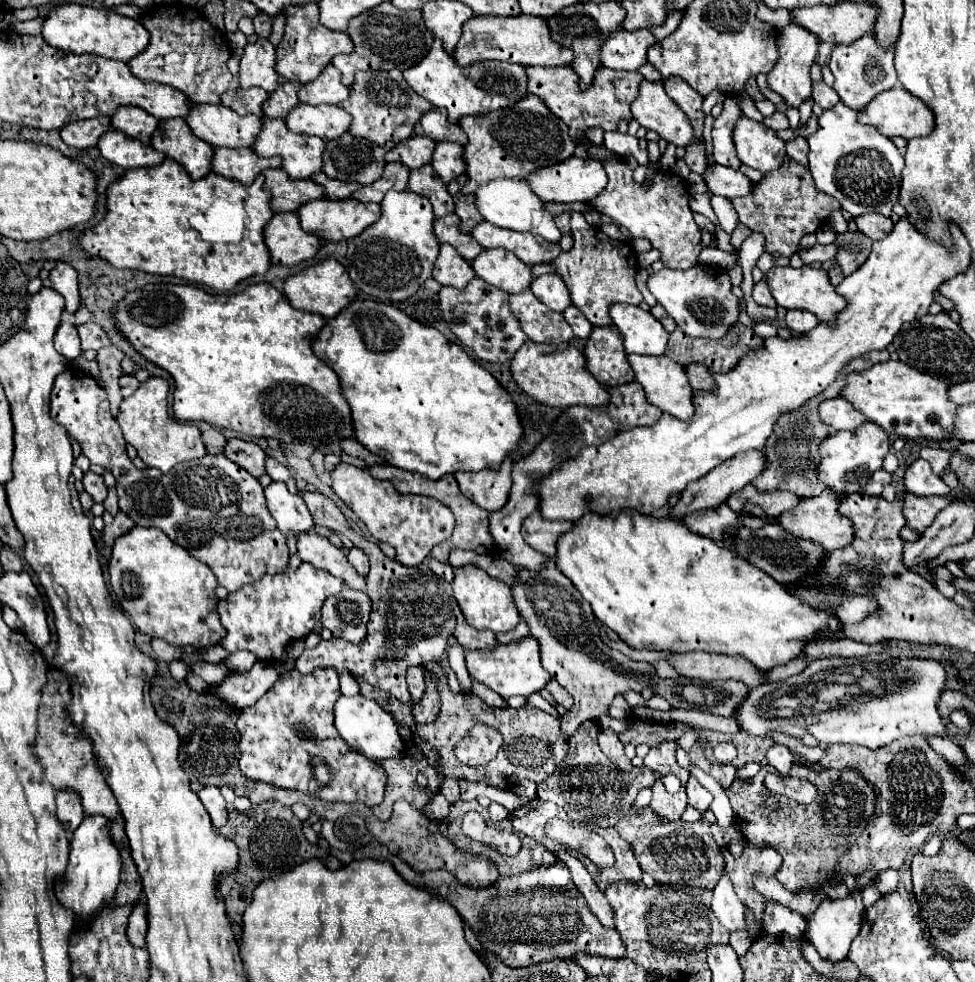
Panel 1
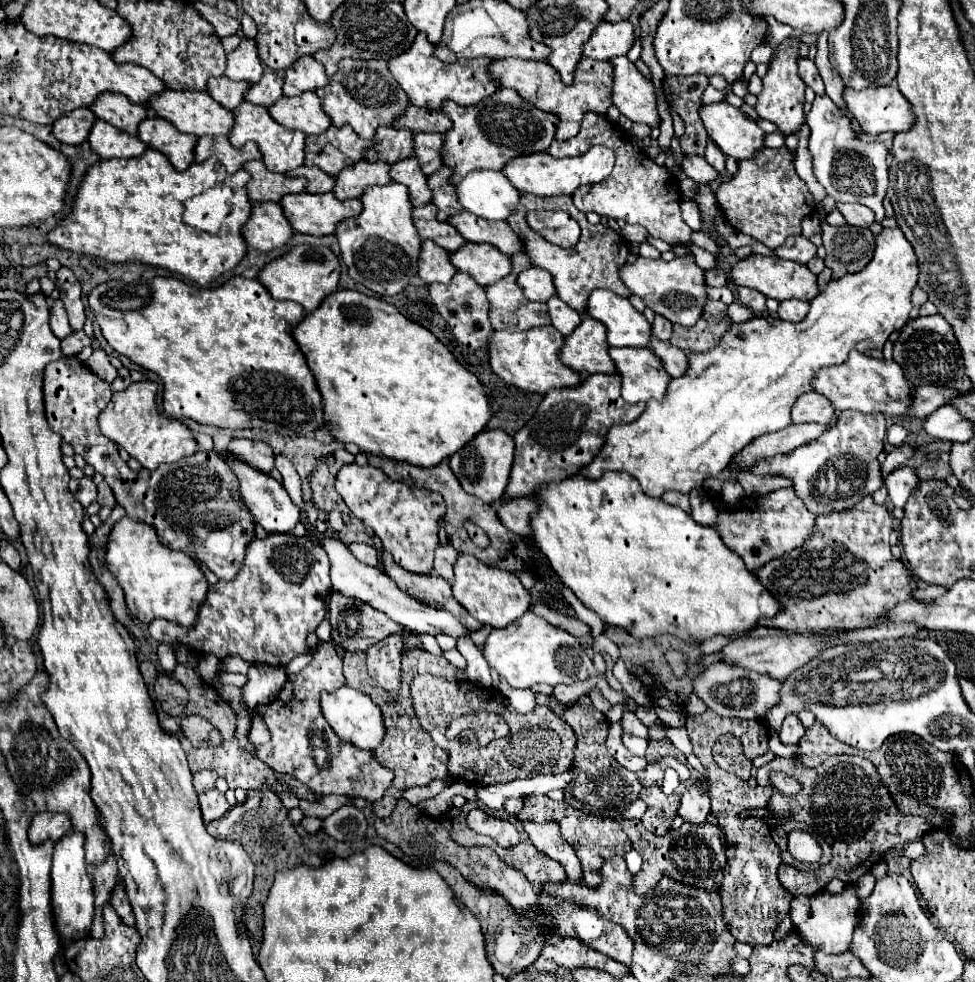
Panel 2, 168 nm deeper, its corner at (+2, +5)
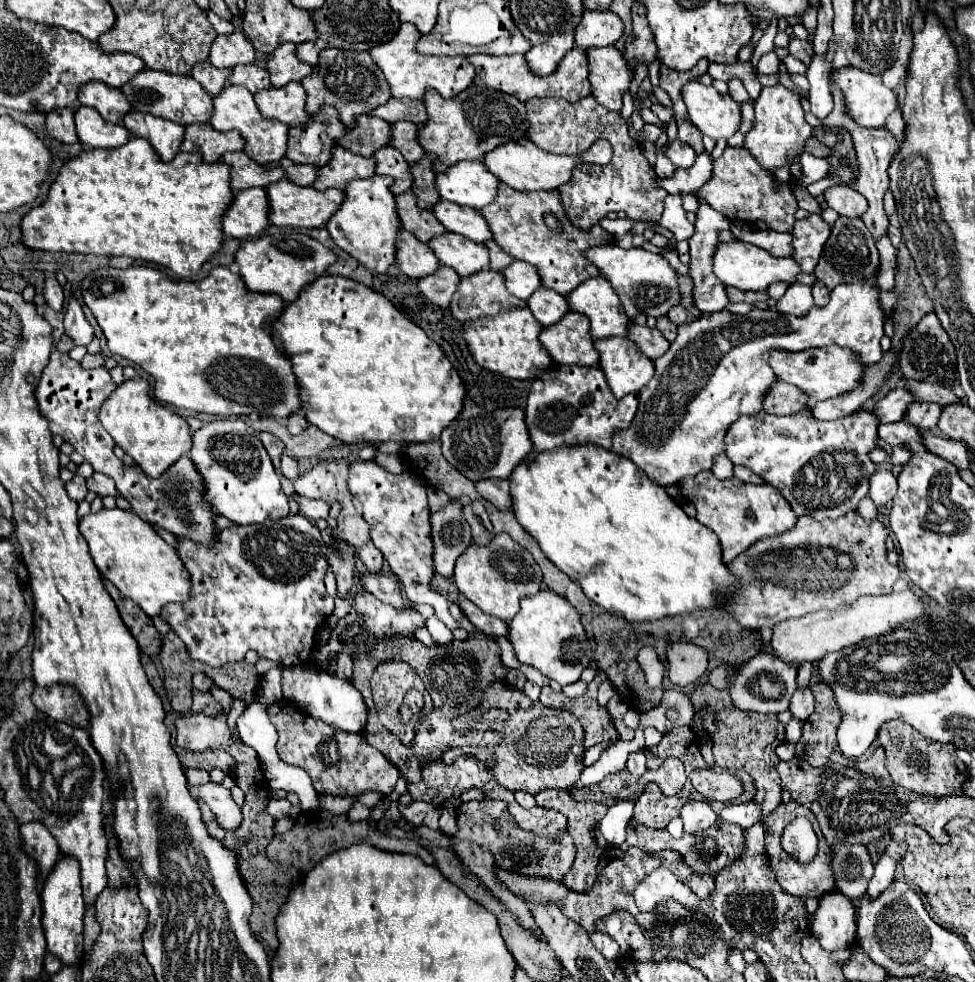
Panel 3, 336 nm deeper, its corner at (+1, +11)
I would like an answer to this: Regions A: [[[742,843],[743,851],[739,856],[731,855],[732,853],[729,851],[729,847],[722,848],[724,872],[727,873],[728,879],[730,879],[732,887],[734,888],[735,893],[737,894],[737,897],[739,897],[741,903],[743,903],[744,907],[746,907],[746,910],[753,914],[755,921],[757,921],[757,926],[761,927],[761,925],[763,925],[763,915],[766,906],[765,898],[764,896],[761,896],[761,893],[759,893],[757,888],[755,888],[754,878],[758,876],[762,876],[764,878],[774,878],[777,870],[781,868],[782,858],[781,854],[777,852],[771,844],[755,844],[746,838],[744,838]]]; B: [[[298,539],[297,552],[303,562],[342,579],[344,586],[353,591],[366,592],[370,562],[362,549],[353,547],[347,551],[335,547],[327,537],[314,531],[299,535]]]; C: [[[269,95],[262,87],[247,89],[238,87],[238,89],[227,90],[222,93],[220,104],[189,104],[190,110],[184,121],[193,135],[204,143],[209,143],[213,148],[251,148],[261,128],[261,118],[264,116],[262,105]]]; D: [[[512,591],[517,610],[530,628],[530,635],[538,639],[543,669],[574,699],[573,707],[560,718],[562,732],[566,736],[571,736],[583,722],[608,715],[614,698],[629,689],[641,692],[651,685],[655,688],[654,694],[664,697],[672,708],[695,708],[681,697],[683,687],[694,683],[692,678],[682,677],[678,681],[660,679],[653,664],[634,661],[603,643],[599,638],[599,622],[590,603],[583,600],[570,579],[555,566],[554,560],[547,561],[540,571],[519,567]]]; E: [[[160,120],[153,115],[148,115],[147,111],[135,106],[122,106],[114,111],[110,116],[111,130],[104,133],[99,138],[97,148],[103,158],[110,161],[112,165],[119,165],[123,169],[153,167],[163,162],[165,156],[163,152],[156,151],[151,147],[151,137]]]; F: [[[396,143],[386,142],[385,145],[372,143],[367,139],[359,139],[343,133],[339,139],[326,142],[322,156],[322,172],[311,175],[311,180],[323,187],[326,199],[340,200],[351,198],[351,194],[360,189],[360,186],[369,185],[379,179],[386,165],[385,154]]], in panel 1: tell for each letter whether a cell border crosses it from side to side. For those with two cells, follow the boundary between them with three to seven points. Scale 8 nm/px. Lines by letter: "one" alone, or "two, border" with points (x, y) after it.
A: one
B: two, border (347, 551), (347, 560), (365, 577)
C: two, border (220, 104), (228, 106), (241, 115), (253, 114), (262, 117)
D: one
E: two, border (112, 128), (137, 138), (144, 144), (149, 144)
F: two, border (321, 172), (335, 178), (353, 181), (359, 186)

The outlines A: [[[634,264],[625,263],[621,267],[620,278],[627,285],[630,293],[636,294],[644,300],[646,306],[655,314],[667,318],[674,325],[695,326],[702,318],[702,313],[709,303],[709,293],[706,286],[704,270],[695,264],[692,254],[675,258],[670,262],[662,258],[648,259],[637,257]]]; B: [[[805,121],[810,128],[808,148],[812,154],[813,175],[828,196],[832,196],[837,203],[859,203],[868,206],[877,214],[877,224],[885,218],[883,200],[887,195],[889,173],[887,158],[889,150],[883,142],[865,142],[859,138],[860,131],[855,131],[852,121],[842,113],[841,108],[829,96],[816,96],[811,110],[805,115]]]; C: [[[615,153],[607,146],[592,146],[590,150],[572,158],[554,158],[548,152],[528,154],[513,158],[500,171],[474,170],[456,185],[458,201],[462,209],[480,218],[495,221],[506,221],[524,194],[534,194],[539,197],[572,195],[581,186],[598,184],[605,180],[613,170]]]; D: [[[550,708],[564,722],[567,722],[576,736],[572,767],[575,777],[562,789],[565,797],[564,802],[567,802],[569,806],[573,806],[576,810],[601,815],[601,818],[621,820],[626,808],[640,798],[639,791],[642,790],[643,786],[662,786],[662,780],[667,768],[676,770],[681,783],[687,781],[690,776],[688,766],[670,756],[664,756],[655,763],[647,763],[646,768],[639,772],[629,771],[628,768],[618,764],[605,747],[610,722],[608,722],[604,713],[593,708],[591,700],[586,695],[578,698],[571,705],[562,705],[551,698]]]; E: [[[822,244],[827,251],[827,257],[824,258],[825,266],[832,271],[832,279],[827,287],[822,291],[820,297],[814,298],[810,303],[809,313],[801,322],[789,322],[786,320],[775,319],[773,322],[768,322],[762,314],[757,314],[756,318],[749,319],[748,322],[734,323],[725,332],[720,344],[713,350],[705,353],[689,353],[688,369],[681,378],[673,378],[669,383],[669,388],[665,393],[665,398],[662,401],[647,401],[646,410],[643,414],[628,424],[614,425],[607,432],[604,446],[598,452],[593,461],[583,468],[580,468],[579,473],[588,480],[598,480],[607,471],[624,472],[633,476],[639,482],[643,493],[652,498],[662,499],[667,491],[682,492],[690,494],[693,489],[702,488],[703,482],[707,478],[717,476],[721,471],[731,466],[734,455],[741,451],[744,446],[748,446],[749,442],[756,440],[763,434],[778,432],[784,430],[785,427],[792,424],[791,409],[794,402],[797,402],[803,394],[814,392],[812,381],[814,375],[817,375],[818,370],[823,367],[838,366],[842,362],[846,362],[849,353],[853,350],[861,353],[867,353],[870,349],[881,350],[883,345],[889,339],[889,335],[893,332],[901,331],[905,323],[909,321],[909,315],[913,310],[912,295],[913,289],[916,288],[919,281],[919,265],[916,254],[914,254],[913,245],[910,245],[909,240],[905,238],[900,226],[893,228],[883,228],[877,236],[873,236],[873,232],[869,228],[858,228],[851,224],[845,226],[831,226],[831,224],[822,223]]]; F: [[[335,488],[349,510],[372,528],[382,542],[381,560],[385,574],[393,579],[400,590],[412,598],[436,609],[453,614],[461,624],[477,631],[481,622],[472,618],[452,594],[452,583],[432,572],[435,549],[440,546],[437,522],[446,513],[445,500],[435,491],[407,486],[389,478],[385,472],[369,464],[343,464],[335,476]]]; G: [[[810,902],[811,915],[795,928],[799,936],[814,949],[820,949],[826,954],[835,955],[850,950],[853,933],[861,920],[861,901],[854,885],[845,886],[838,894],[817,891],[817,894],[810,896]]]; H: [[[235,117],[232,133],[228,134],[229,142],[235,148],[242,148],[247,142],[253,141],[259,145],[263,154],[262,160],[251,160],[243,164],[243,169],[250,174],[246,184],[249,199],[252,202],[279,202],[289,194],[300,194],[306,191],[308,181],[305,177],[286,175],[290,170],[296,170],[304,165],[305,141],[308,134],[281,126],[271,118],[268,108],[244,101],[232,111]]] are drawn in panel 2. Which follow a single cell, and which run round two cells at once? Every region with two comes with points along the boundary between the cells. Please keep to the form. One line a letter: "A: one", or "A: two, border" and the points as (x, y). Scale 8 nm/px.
A: one
B: one
C: two, border (500, 170), (511, 183), (523, 195)
D: one
E: two, border (876, 237), (872, 257), (862, 269), (832, 279)
F: two, border (382, 549), (389, 552), (399, 565), (410, 572), (431, 572)
G: one
H: two, border (262, 159), (264, 165), (269, 170), (285, 173)

